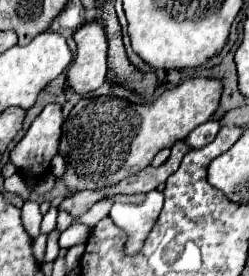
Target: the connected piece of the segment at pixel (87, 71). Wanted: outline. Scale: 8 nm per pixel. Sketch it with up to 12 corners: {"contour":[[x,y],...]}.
{"contour":[[98,22],[74,32],[68,86],[90,94],[106,78],[106,34]]}

